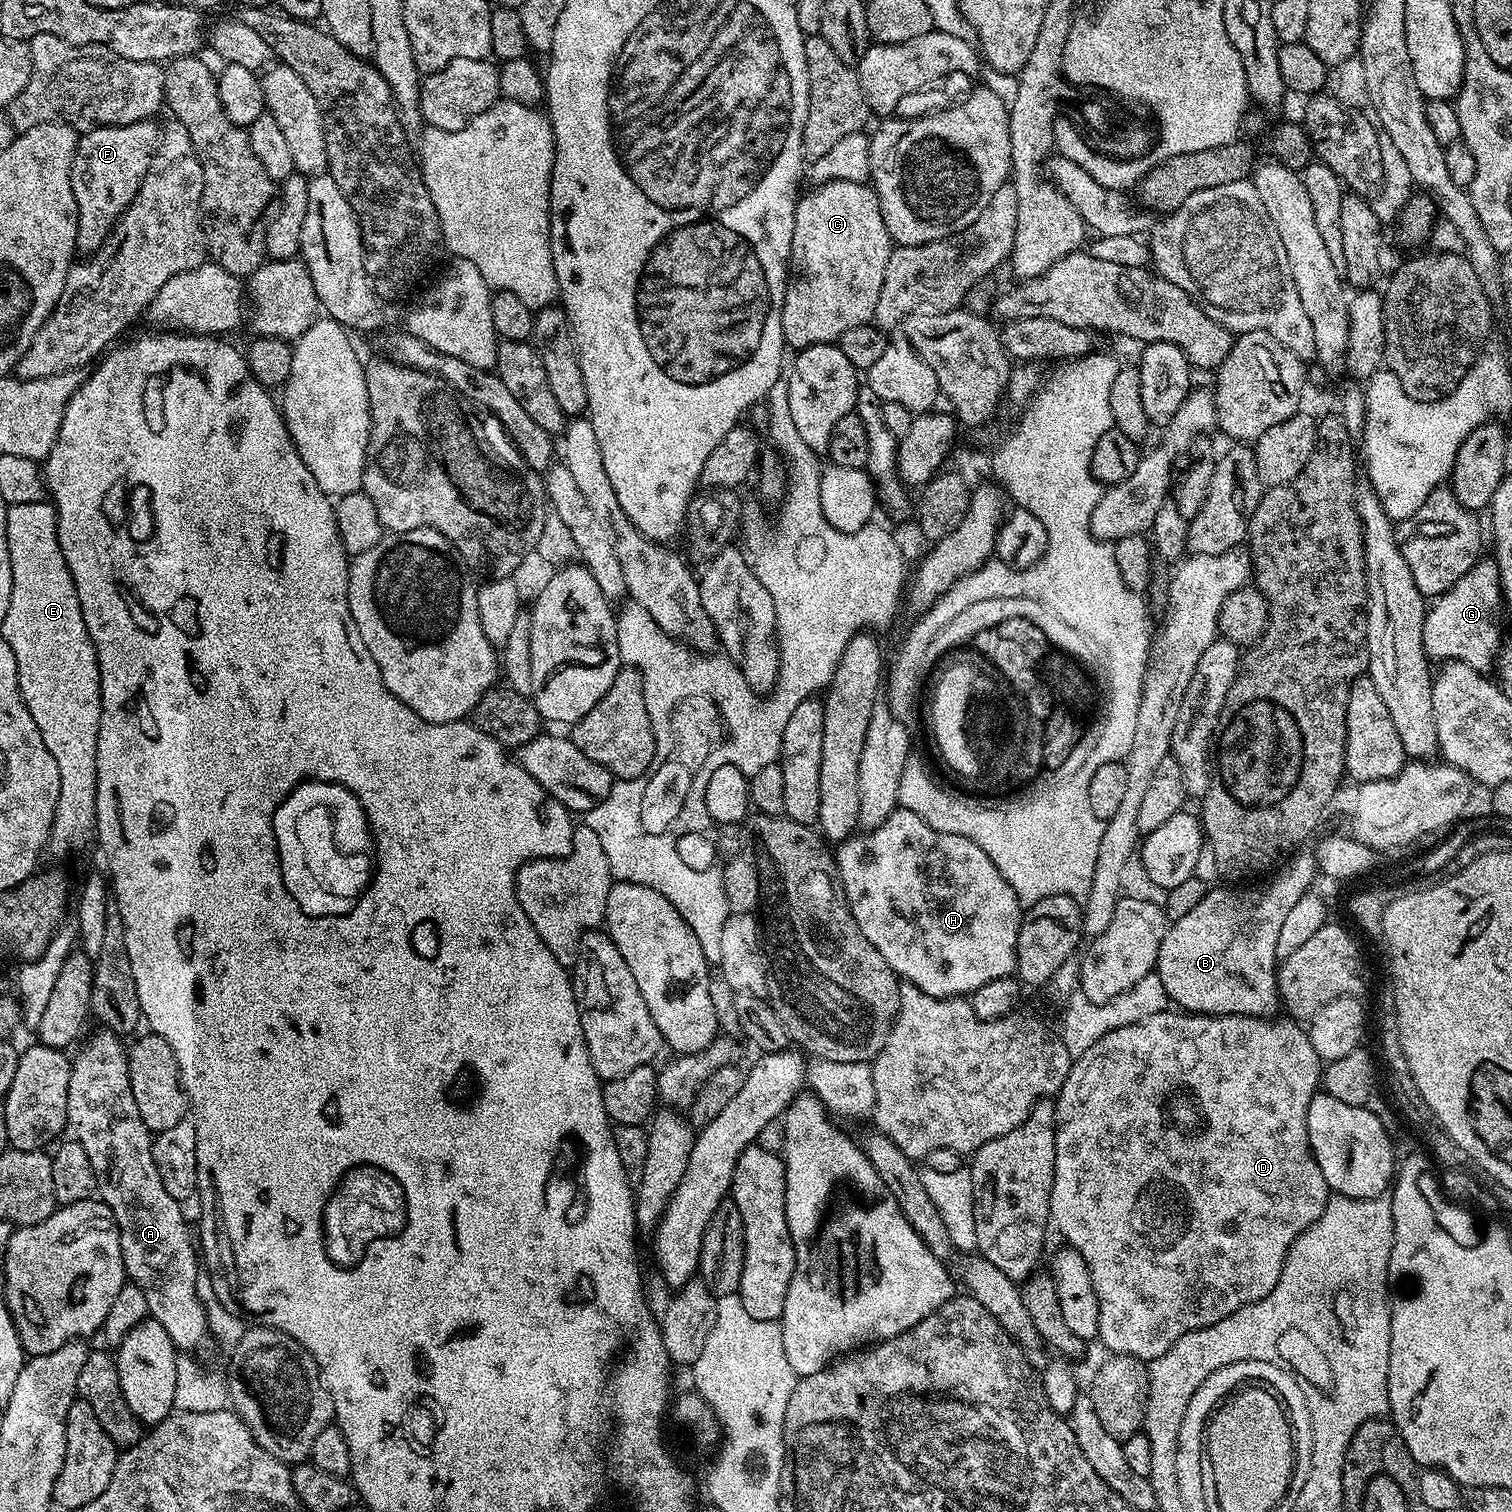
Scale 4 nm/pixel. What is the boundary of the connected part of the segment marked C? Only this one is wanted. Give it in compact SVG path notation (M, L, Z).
M826 182L817 184L811 189L813 192L805 191L796 201L796 213L794 214L794 238L790 246L790 254L787 258L788 270L786 273L786 283L784 285L784 299L782 300L782 334L784 335L785 345L789 349L799 350L809 348L815 344L831 344L839 341L850 326L862 326L863 324L873 323L878 306L878 294L882 294L882 278L886 274L886 262L890 258L894 247L891 234L886 230L886 222L882 218L880 203L876 197L876 192L867 183L858 182Z

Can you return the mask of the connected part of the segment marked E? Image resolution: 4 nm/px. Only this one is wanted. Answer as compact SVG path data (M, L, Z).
M39 500L38 502L22 502L9 504L6 514L6 538L10 550L10 570L12 571L12 589L10 590L10 610L6 610L6 622L2 626L2 639L14 650L16 663L16 681L20 687L22 698L26 702L26 710L30 710L30 718L34 718L34 726L42 734L42 742L46 742L46 750L54 754L54 762L58 762L58 806L54 810L52 833L48 836L49 853L64 856L75 848L84 848L94 836L96 822L96 755L98 754L98 726L100 725L100 667L96 657L96 648L92 645L90 634L86 630L86 622L82 622L82 610L78 602L78 594L74 590L74 582L70 570L66 566L66 558L62 558L62 550L58 546L56 533L56 510L51 503Z

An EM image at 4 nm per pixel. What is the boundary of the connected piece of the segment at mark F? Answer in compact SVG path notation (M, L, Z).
M155 119L134 122L130 126L91 128L76 142L76 157L72 159L72 189L78 202L77 249L91 254L98 251L112 232L117 220L130 206L142 178L160 145L161 125Z

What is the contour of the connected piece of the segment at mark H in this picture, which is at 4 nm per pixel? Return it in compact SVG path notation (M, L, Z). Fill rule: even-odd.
M898 806L892 811L890 818L886 818L886 822L882 822L882 826L865 831L863 834L853 834L837 848L840 849L835 849L834 852L836 872L840 887L844 889L844 899L847 900L848 908L858 922L858 930L862 930L862 934L866 934L866 938L870 938L874 950L878 950L878 954L882 954L882 958L886 958L886 962L897 977L918 986L918 990L931 996L964 998L974 990L978 990L978 986L986 986L986 982L992 982L994 978L1006 978L1015 973L1022 905L1014 894L1010 882L1006 882L1006 878L1002 878L1002 874L998 874L998 866L994 866L994 862L990 862L990 858L986 858L983 850L979 846L974 846L974 842L970 842L970 838L962 838L958 834L942 834L938 830L934 830L934 826L926 826L926 822L922 822L922 818L918 818L918 814L910 814L910 810Z

